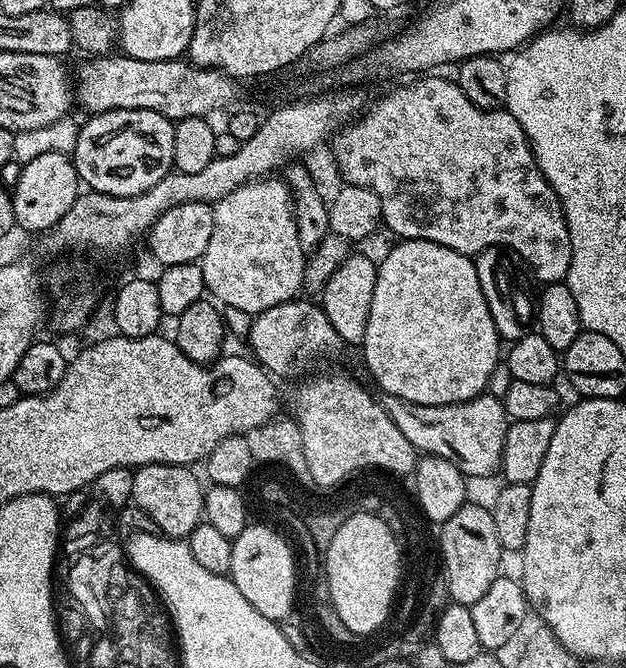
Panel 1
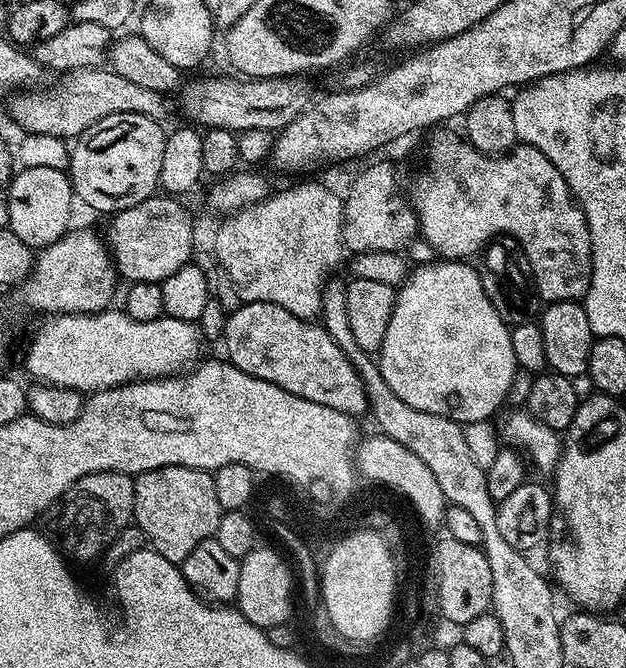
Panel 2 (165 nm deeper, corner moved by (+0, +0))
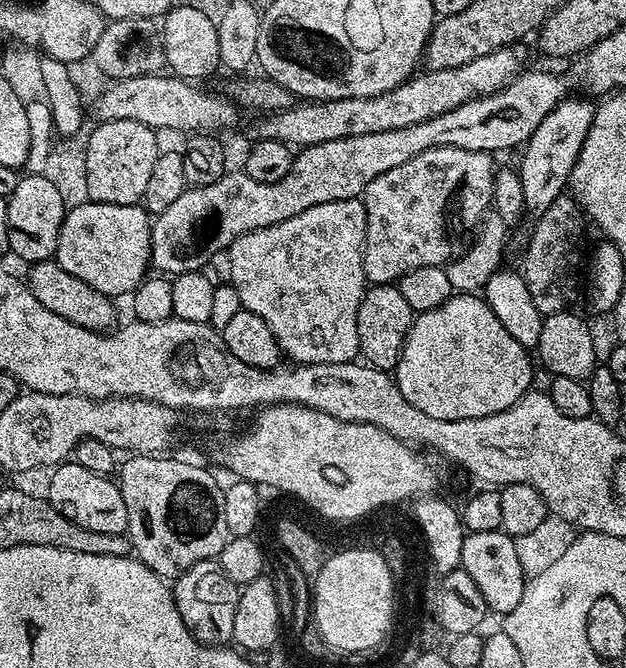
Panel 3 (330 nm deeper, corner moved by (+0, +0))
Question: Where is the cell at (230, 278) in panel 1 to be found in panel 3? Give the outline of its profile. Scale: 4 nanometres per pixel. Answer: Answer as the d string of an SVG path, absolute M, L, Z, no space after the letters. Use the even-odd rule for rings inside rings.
M363 199L339 200L338 202L322 202L318 206L310 206L310 210L302 210L294 218L286 218L286 222L278 222L274 226L259 228L253 232L242 234L228 247L228 272L230 283L241 298L243 311L258 314L258 318L265 320L274 334L280 351L289 361L296 364L350 364L360 356L358 342L358 308L362 306L362 298L366 291L364 278L364 243L366 242L366 206Z

